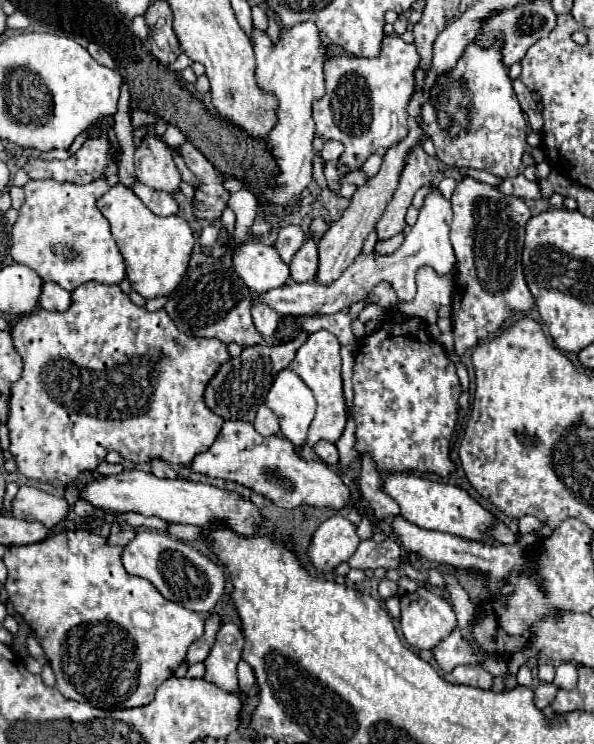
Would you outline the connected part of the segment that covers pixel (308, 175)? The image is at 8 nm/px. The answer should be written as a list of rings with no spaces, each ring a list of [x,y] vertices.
[[[312,21],[298,23],[290,29],[282,29],[278,43],[272,43],[266,31],[252,29],[252,45],[256,53],[256,79],[258,85],[266,91],[276,93],[280,99],[278,123],[270,135],[268,145],[280,165],[280,175],[276,177],[278,189],[266,191],[266,197],[272,205],[262,207],[266,215],[274,215],[280,209],[292,209],[302,191],[312,181],[312,139],[314,139],[314,119],[312,119],[312,103],[324,95],[324,63],[326,63],[326,45],[320,39],[318,27]]]

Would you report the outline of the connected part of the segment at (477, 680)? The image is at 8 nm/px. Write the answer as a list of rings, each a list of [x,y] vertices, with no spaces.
[[[456,667],[450,675],[444,675],[446,681],[454,685],[468,685],[468,687],[478,687],[478,689],[492,689],[494,677],[484,669],[484,667]]]

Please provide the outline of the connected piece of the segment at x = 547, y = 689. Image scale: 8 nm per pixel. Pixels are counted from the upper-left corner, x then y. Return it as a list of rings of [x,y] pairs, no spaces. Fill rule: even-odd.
[[[540,683],[536,687],[536,691],[534,691],[534,703],[536,703],[536,707],[538,709],[548,707],[552,703],[552,699],[556,697],[556,691],[558,691],[556,685],[552,685],[552,683]]]

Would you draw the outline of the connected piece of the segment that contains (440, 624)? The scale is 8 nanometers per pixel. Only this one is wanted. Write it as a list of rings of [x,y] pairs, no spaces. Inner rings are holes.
[[[426,587],[402,595],[400,609],[404,639],[416,649],[434,649],[456,627],[452,605]]]

